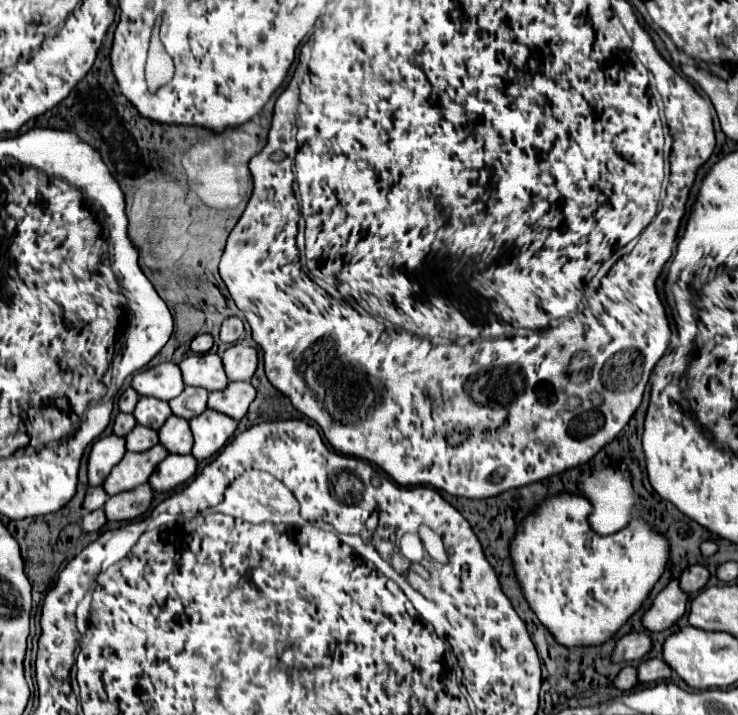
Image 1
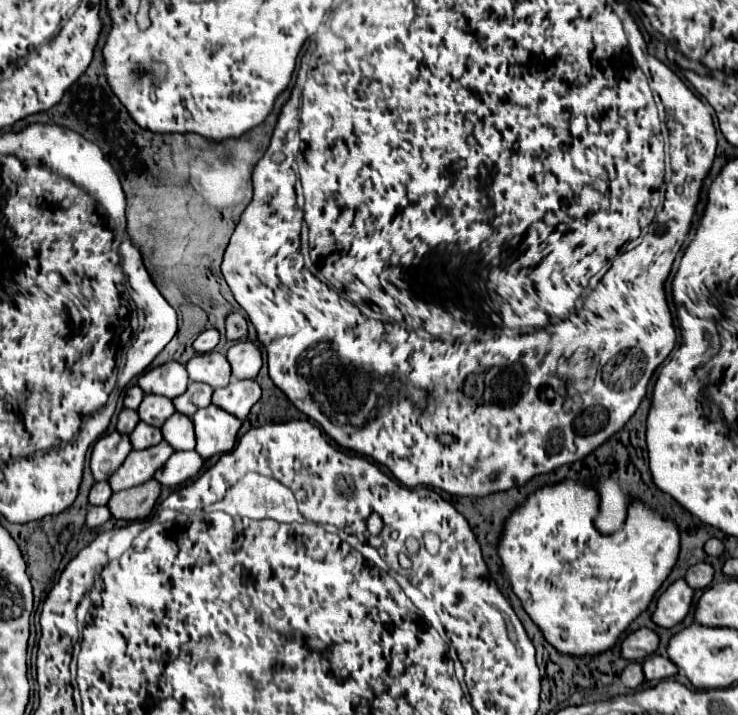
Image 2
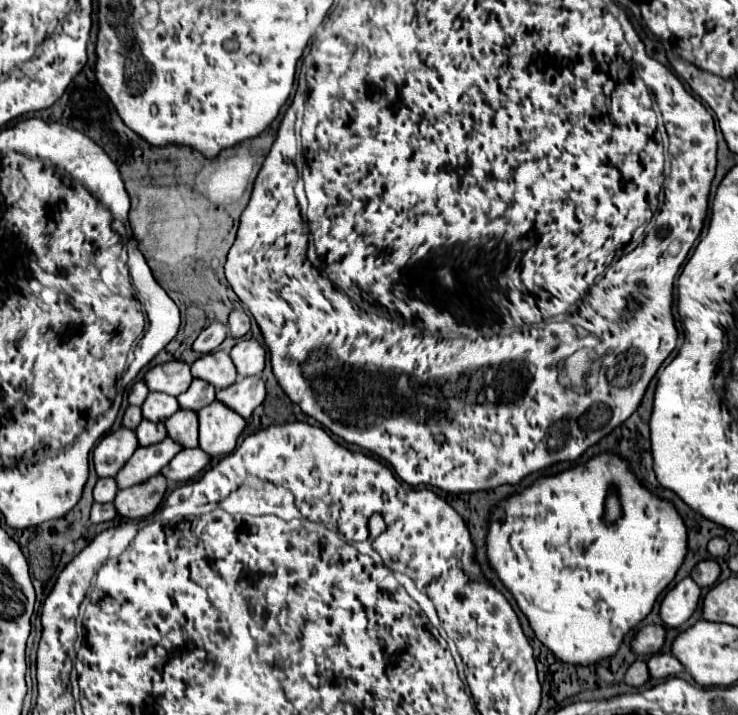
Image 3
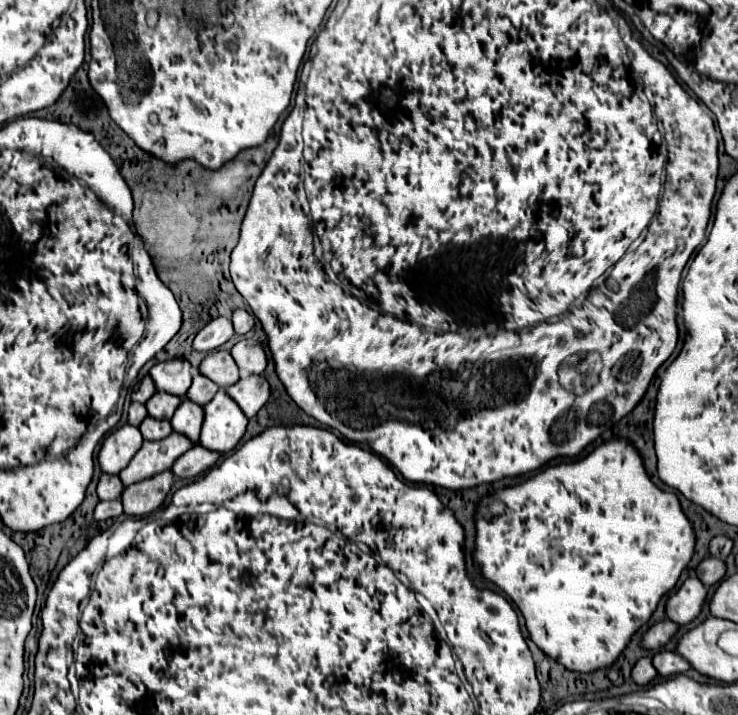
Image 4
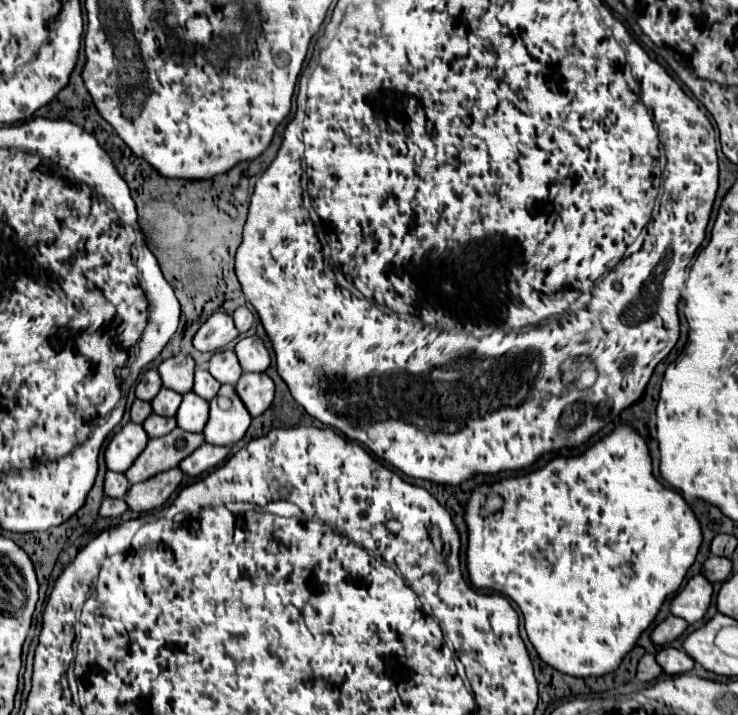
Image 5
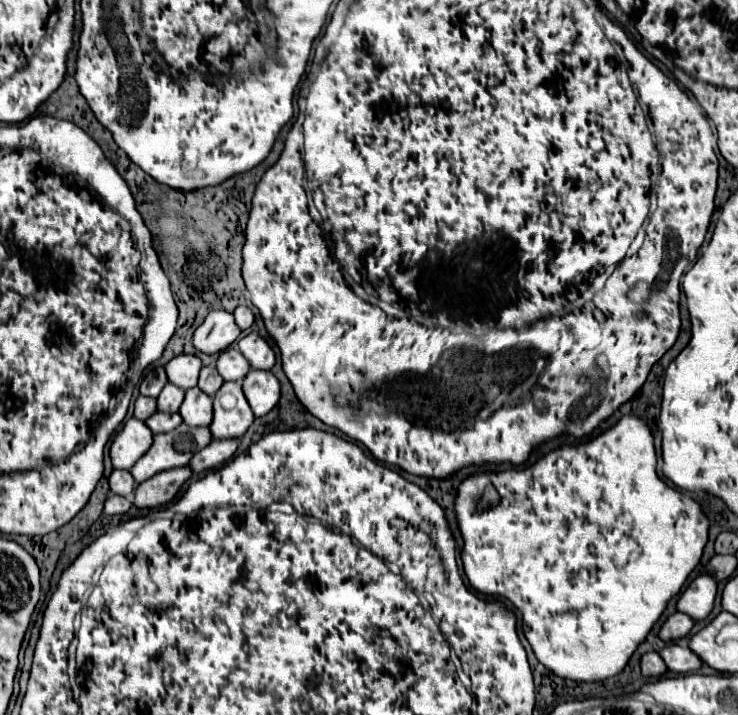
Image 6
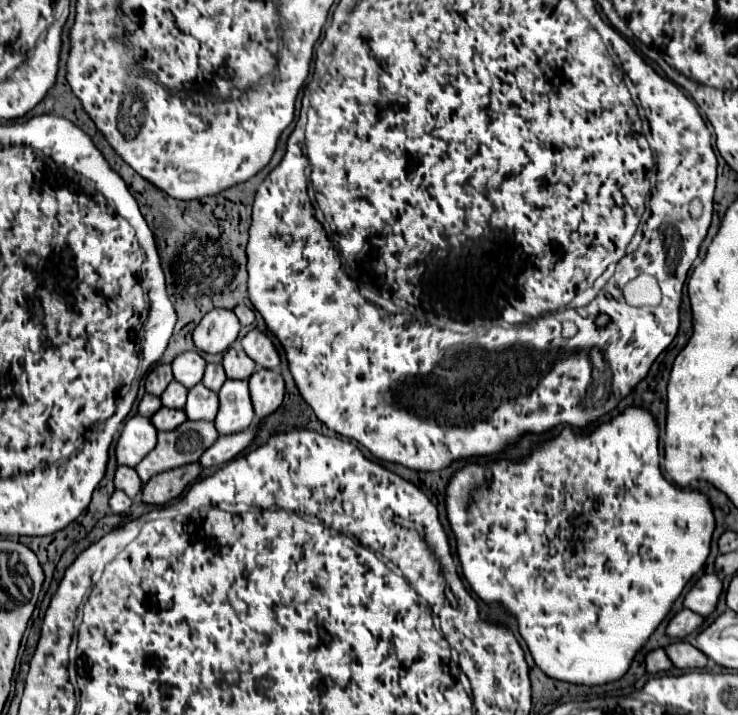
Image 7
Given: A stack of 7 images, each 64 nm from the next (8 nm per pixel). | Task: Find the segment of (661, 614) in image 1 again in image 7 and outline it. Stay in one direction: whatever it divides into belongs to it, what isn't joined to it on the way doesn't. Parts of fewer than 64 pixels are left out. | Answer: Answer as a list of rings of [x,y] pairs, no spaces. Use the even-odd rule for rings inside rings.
[[[704,574],[686,594],[684,606],[696,610],[702,616],[708,616],[716,610],[720,594],[722,594],[722,580],[716,574]]]

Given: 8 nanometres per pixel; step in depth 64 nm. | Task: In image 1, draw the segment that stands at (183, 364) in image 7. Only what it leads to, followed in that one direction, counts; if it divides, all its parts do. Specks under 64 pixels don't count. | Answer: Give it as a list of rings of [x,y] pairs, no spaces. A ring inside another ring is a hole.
[[[166,362],[144,372],[138,372],[132,380],[132,388],[140,396],[152,396],[168,402],[170,398],[176,398],[184,390],[180,366]]]

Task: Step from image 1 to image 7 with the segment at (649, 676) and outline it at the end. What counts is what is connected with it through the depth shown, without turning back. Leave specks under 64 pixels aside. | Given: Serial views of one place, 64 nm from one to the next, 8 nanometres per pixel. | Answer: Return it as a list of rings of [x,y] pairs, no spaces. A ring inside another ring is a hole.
[[[672,642],[664,648],[676,668],[706,668],[708,656],[690,642]]]

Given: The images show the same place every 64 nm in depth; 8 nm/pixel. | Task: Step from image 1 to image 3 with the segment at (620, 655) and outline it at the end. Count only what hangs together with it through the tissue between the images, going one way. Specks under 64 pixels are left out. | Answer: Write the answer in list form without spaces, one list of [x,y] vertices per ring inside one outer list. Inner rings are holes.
[[[660,624],[644,626],[636,634],[636,638],[632,642],[632,650],[640,656],[652,656],[652,654],[660,652],[664,640],[666,640],[666,628],[664,626],[660,626]]]

